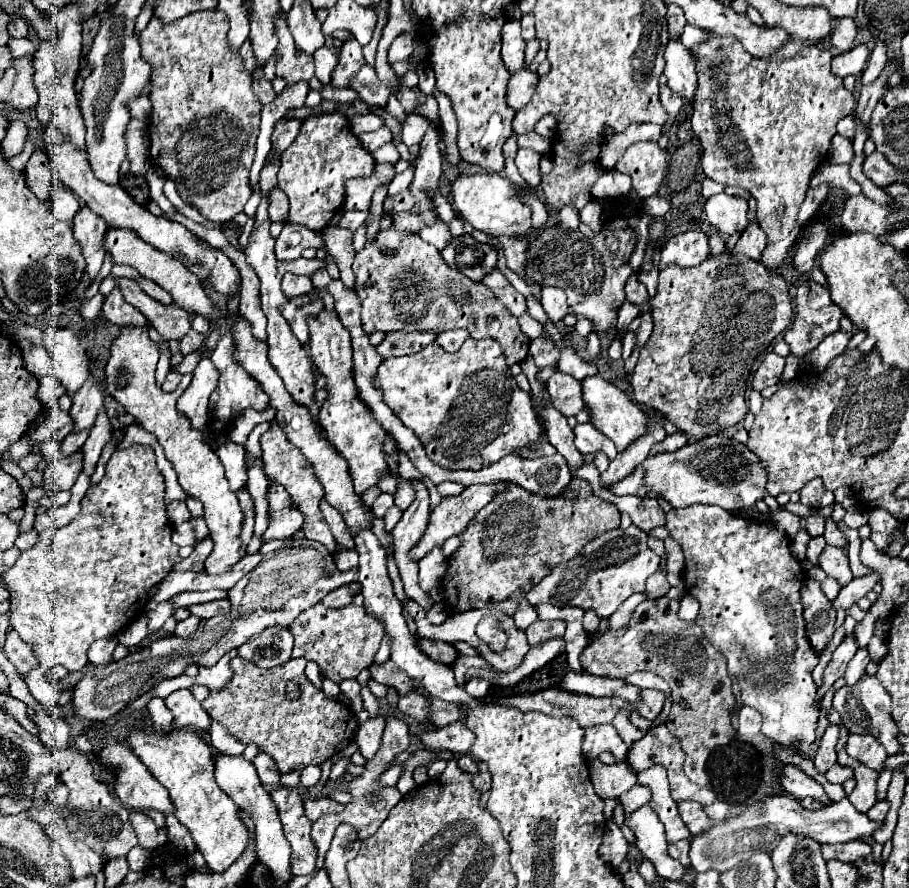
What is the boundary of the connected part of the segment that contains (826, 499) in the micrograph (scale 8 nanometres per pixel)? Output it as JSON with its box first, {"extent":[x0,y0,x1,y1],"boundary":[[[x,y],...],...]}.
{"extent":[801,479,835,507],"boundary":[[[813,479],[809,481],[801,491],[801,503],[809,505],[809,507],[827,507],[831,503],[835,503],[835,497],[831,491],[827,491],[821,483],[821,479]]]}

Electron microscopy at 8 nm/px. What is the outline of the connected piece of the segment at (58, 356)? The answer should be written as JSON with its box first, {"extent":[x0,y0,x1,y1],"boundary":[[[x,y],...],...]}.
{"extent":[43,325,89,395],"boundary":[[[49,325],[43,331],[43,343],[51,355],[53,373],[65,385],[67,395],[73,395],[73,391],[79,389],[89,375],[85,349],[73,331],[59,325]]]}

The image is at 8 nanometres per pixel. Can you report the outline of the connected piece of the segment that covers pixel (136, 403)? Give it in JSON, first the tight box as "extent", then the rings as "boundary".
{"extent":[105,323,247,575],"boundary":[[[151,323],[143,327],[137,325],[121,327],[119,335],[111,345],[111,357],[105,367],[105,389],[125,407],[127,413],[135,417],[135,421],[145,431],[153,433],[159,439],[161,447],[165,449],[167,461],[177,471],[179,485],[185,489],[187,495],[199,499],[205,505],[205,523],[209,527],[209,535],[215,541],[215,549],[205,561],[205,571],[209,575],[225,573],[231,571],[231,567],[239,563],[247,553],[247,545],[241,541],[241,527],[245,515],[241,511],[237,495],[229,489],[229,483],[225,479],[225,469],[219,457],[209,445],[201,441],[201,431],[195,431],[187,415],[177,409],[177,399],[189,386],[192,374],[183,375],[173,393],[165,393],[157,387],[155,365],[159,359],[159,345],[149,339],[149,327]]]}

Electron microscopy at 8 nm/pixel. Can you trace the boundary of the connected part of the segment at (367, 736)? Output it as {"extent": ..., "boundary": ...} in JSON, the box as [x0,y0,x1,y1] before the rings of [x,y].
{"extent":[355,717,385,761],"boundary":[[[375,717],[375,719],[369,719],[367,723],[361,723],[359,725],[359,731],[357,731],[355,741],[361,747],[361,755],[367,761],[373,759],[375,753],[379,751],[379,747],[381,747],[383,729],[385,729],[385,719],[383,717]]]}

